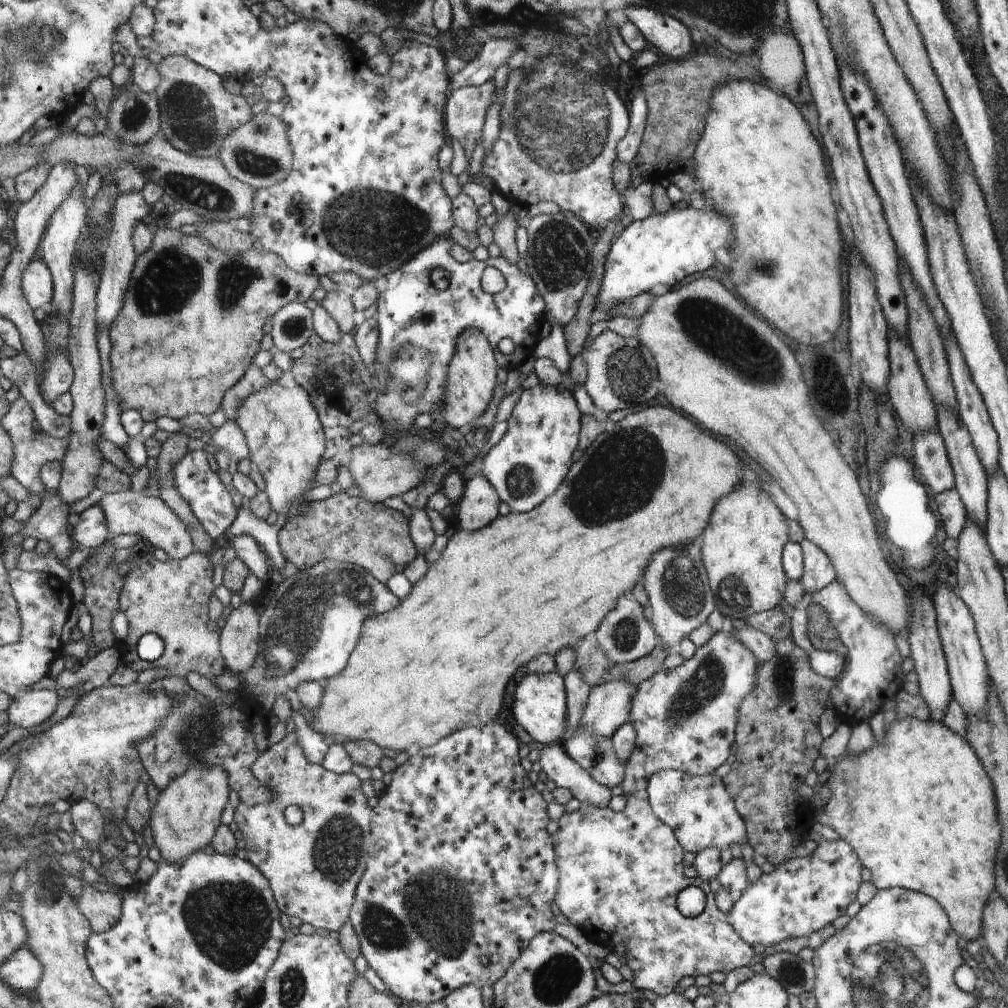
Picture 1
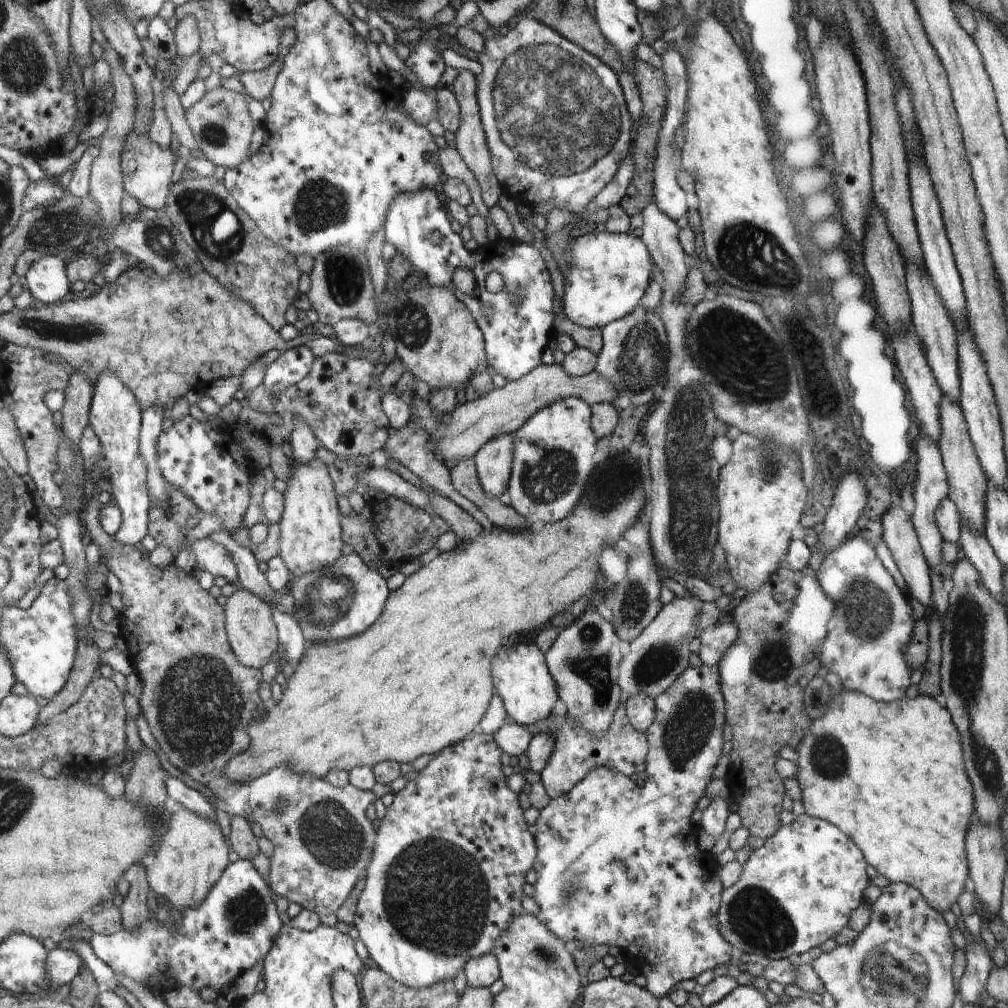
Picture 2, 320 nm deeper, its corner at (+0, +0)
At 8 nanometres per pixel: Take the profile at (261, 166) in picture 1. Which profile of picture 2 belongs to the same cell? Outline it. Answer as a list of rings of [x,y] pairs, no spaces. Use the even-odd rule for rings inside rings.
[[[222,85],[206,91],[196,104],[185,110],[185,119],[205,158],[213,162],[219,172],[233,169],[247,158],[255,127],[242,93],[226,89]]]

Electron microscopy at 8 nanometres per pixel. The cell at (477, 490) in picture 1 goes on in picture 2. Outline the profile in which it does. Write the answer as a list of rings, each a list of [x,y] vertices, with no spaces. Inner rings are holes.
[[[514,433],[501,434],[486,442],[473,457],[482,488],[489,497],[498,497],[508,488],[515,456]]]

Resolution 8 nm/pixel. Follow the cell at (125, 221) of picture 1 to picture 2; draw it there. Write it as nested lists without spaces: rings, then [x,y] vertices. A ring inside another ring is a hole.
[[[130,131],[125,136],[123,153],[121,154],[121,169],[123,172],[123,187],[127,196],[132,196],[141,206],[154,210],[165,208],[167,196],[172,182],[172,171],[176,155],[170,147],[162,148],[146,133]]]

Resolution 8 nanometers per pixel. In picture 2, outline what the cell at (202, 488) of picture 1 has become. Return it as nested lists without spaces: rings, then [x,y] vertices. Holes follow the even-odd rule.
[[[190,414],[178,419],[167,431],[162,431],[157,440],[157,463],[168,486],[181,488],[204,512],[215,510],[222,520],[222,529],[230,533],[242,526],[249,505],[248,459],[240,452],[230,430],[215,429],[208,423],[194,419]]]

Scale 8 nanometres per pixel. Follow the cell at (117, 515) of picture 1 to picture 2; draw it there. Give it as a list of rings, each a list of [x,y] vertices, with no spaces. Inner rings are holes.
[[[204,538],[194,540],[188,547],[196,556],[196,570],[207,570],[214,577],[222,576],[233,586],[240,584],[236,562],[223,544]]]

